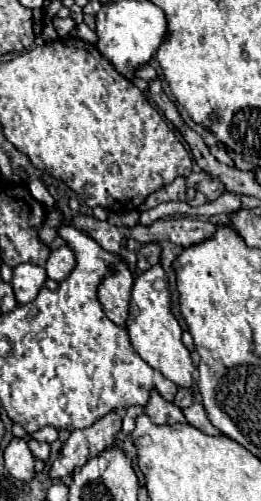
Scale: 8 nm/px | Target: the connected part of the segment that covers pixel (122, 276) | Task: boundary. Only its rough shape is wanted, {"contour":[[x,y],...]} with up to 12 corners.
{"contour":[[121,261],[101,281],[99,301],[119,327],[127,323],[131,273]]}

